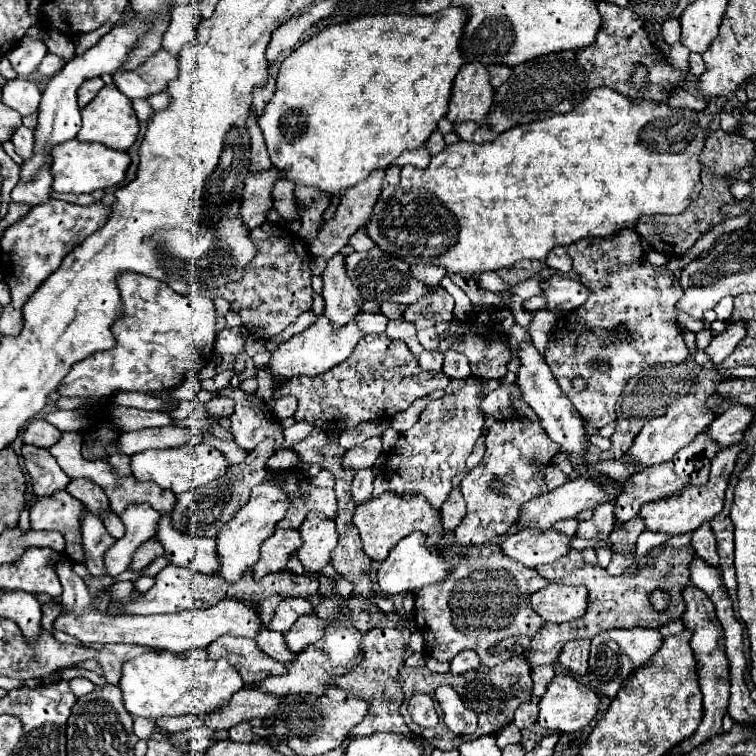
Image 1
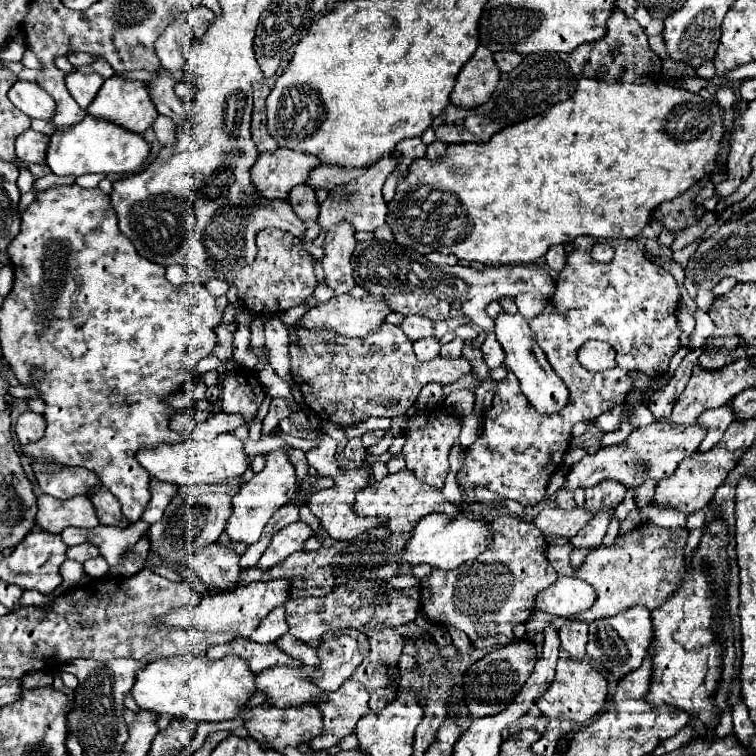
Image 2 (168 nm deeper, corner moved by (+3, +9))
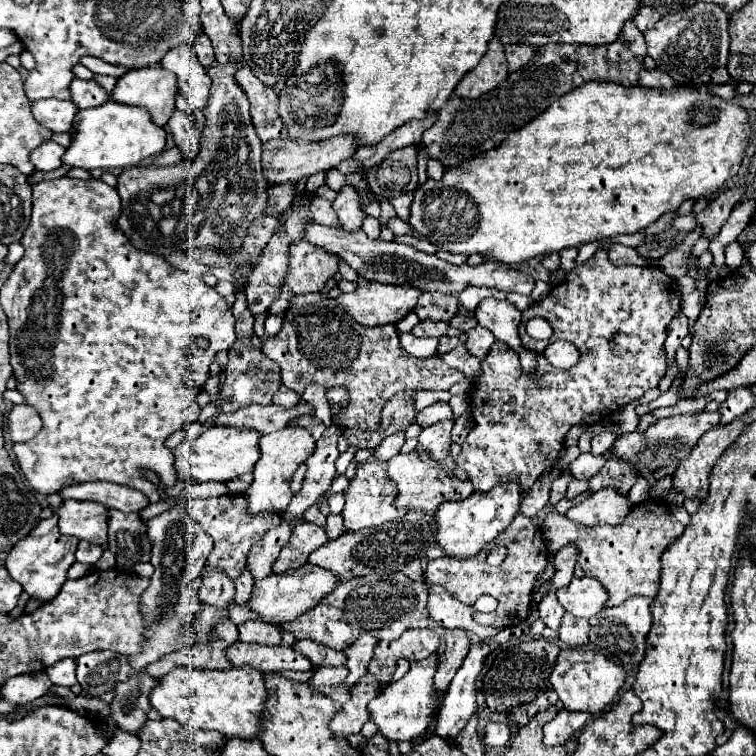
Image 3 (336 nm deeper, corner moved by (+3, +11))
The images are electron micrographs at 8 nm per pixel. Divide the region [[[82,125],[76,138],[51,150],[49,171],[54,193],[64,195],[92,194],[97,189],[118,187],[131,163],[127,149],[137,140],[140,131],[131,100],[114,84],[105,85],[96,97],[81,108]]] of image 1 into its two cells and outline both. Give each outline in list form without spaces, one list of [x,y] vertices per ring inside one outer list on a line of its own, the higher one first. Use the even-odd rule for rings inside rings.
[[[114,84],[105,85],[100,89],[96,97],[81,108],[82,125],[78,134],[77,141],[80,143],[99,143],[115,151],[124,151],[137,140],[140,131],[139,119],[136,117],[131,100],[122,94]]]
[[[76,138],[54,147],[50,156],[52,164],[49,171],[53,179],[52,189],[56,195],[92,194],[97,189],[114,189],[124,180],[131,163],[127,152],[115,151],[99,143],[80,143]]]

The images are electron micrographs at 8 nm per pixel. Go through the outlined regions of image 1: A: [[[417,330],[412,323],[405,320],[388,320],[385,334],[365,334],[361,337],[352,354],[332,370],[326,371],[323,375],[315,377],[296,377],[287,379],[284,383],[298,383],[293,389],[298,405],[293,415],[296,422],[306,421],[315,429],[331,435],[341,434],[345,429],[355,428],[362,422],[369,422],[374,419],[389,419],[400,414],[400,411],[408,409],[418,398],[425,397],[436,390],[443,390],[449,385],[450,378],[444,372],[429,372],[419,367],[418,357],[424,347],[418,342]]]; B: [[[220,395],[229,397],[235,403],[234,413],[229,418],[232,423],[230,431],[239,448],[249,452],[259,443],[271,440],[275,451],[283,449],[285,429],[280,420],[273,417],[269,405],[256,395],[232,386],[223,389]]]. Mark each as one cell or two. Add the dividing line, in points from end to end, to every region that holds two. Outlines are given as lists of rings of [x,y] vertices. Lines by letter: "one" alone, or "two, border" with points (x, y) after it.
A: two, border (384, 334), (392, 339), (401, 340), (416, 358)
B: one

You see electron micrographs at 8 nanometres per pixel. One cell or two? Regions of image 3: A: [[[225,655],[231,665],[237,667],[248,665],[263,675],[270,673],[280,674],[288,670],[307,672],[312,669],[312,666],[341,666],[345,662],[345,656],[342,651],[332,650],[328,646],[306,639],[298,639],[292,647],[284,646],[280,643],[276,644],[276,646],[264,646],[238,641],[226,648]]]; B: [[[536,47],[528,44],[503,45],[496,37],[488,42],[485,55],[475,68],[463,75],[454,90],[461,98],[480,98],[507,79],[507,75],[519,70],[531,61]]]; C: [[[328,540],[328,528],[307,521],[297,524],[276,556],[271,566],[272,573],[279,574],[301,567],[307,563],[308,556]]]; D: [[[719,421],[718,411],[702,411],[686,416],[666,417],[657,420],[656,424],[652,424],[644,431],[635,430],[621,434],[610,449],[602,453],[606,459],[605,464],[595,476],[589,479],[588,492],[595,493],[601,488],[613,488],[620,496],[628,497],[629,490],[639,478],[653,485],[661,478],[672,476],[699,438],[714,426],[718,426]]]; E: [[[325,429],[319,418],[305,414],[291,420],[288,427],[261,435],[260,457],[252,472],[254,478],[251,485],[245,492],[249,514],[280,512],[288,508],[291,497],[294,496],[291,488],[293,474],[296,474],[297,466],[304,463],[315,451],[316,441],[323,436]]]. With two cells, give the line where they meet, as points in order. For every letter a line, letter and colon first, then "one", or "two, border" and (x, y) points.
A: two, border (291, 647), (302, 653), (312, 665)
B: two, border (504, 45), (503, 54), (508, 72)
C: one
D: two, border (606, 461), (619, 459), (622, 462), (626, 462), (639, 477)
E: two, border (288, 427), (303, 427), (316, 440)

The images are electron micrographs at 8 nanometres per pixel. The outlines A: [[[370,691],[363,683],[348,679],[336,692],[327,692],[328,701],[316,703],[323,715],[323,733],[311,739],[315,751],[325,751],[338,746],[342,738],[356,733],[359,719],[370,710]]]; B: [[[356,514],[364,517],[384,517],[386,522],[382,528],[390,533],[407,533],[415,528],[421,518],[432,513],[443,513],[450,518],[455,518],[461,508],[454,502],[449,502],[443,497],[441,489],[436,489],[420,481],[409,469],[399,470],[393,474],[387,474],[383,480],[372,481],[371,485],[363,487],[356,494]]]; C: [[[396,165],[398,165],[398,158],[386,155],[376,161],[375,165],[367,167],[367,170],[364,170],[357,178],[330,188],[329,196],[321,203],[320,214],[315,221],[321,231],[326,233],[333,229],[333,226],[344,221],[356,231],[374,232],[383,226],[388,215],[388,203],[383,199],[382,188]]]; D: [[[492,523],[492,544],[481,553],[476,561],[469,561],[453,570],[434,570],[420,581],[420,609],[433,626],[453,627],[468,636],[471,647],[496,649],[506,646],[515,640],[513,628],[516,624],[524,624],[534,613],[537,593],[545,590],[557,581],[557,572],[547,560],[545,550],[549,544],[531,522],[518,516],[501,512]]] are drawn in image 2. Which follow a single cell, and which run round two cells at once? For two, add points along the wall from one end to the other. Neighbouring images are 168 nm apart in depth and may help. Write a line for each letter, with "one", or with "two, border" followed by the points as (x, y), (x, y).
A: one
B: one
C: one
D: one

